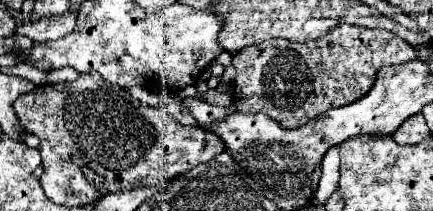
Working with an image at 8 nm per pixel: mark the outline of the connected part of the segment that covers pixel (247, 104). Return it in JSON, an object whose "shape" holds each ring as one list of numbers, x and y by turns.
{"shape":[[350,24,336,26,330,30,330,34,302,44,286,38,270,38,260,44,246,46,234,54,232,66,236,68,236,80,232,104,236,112,264,112,282,126,302,126,304,116,310,120,330,108,346,106,362,98,374,84,374,74,382,66,408,62,414,58,414,46,396,34]]}

